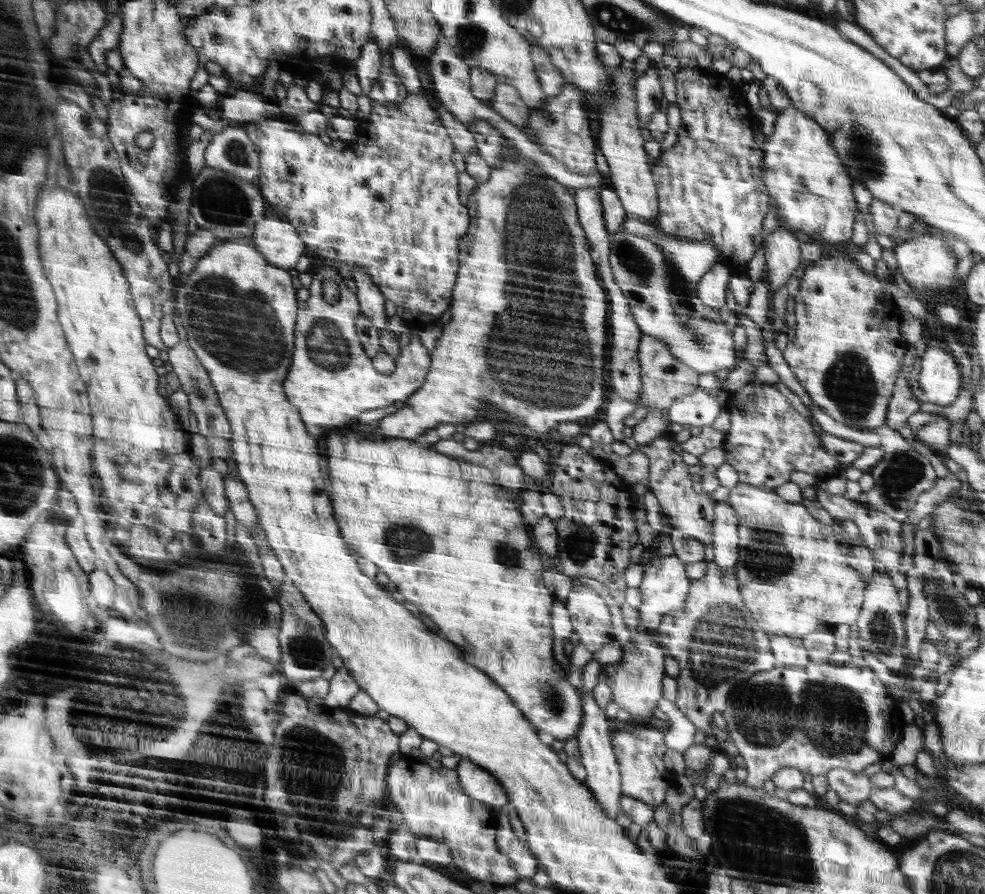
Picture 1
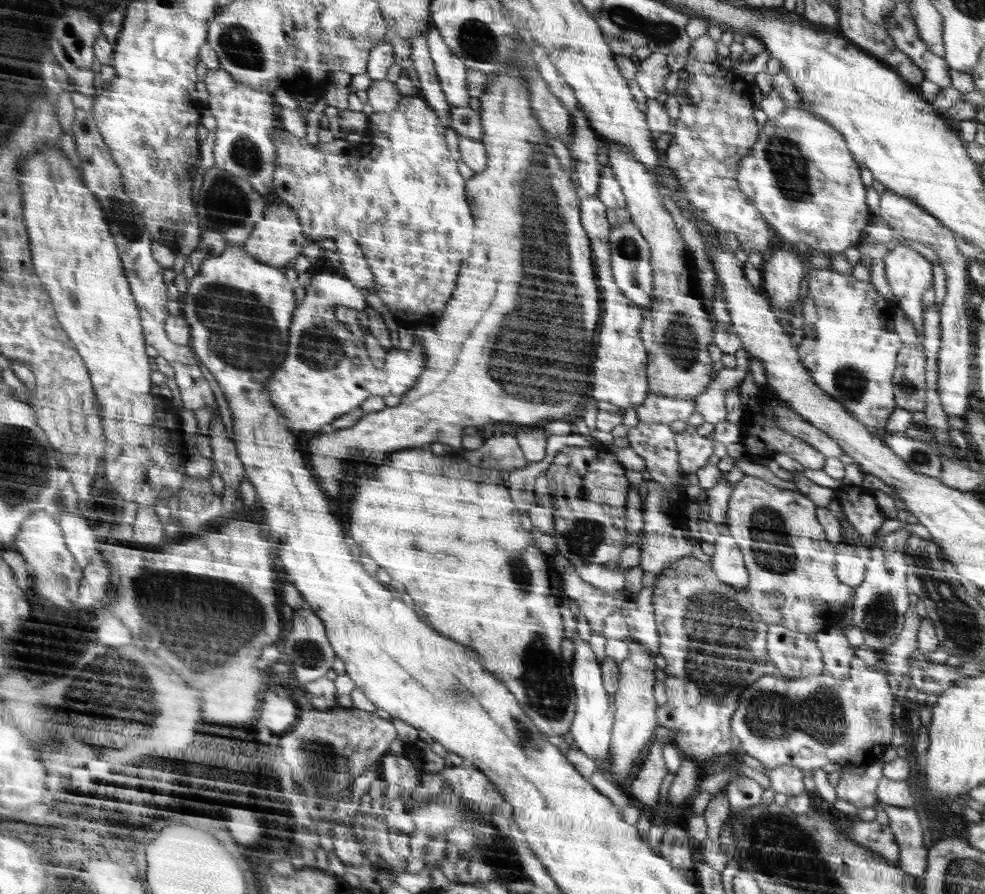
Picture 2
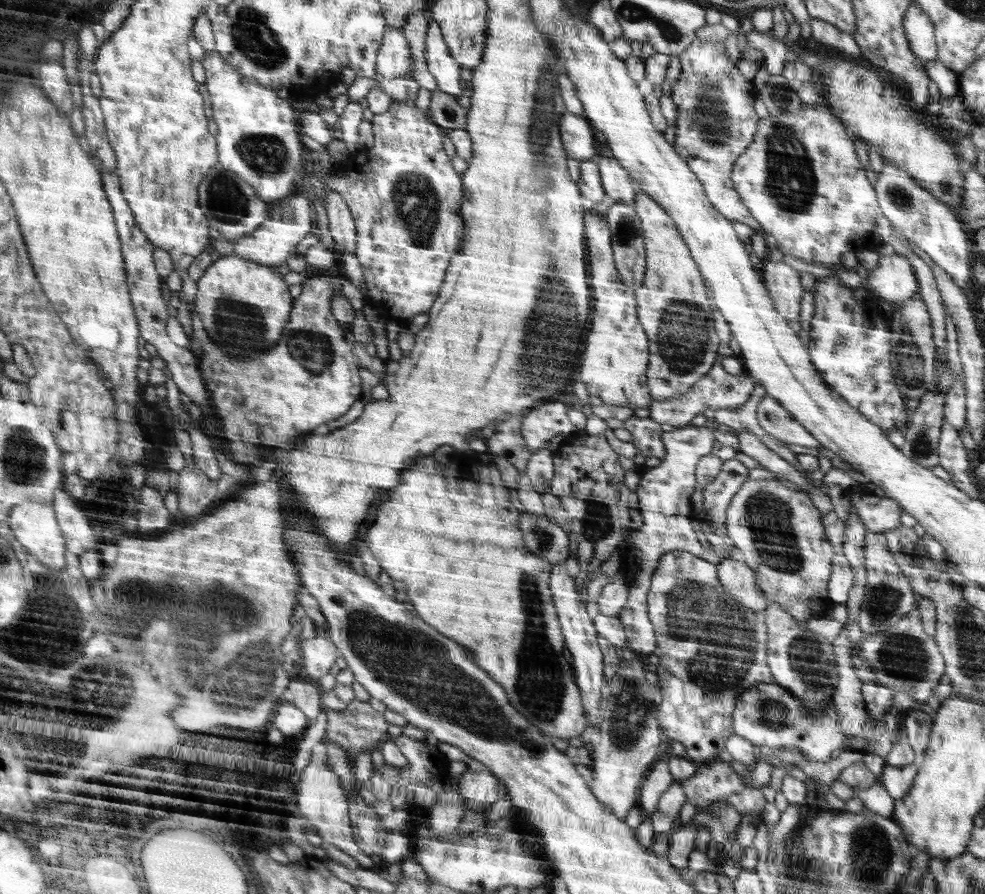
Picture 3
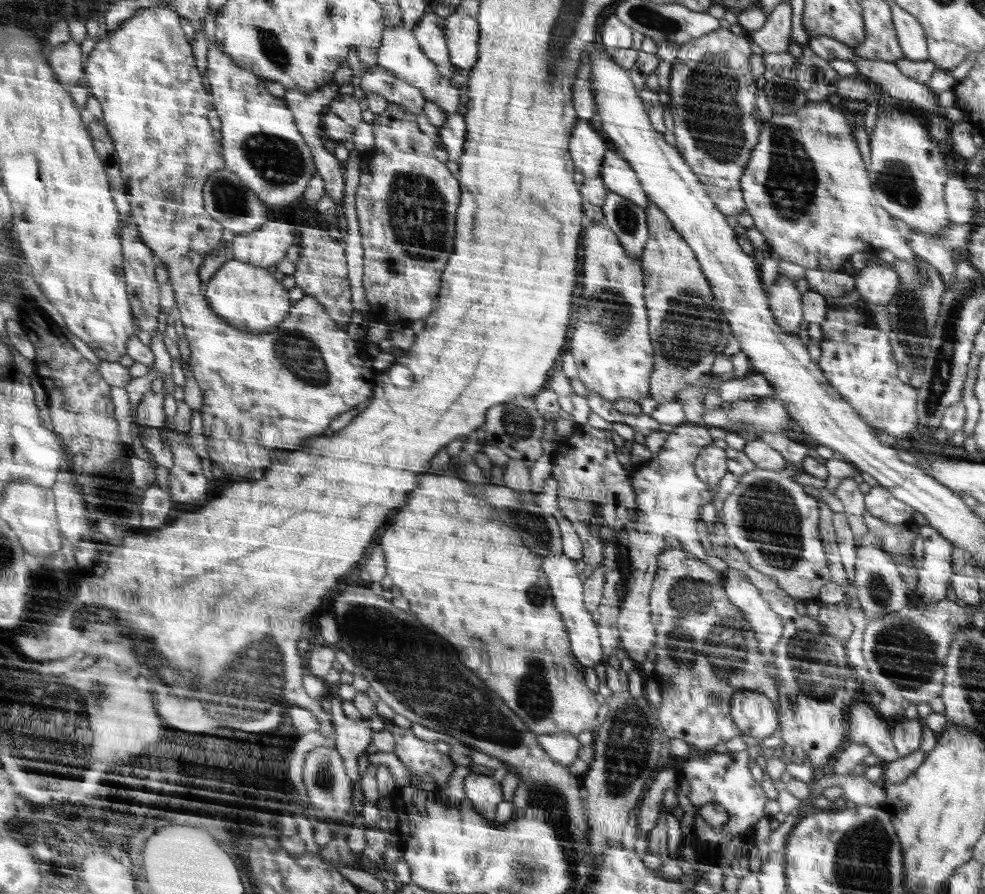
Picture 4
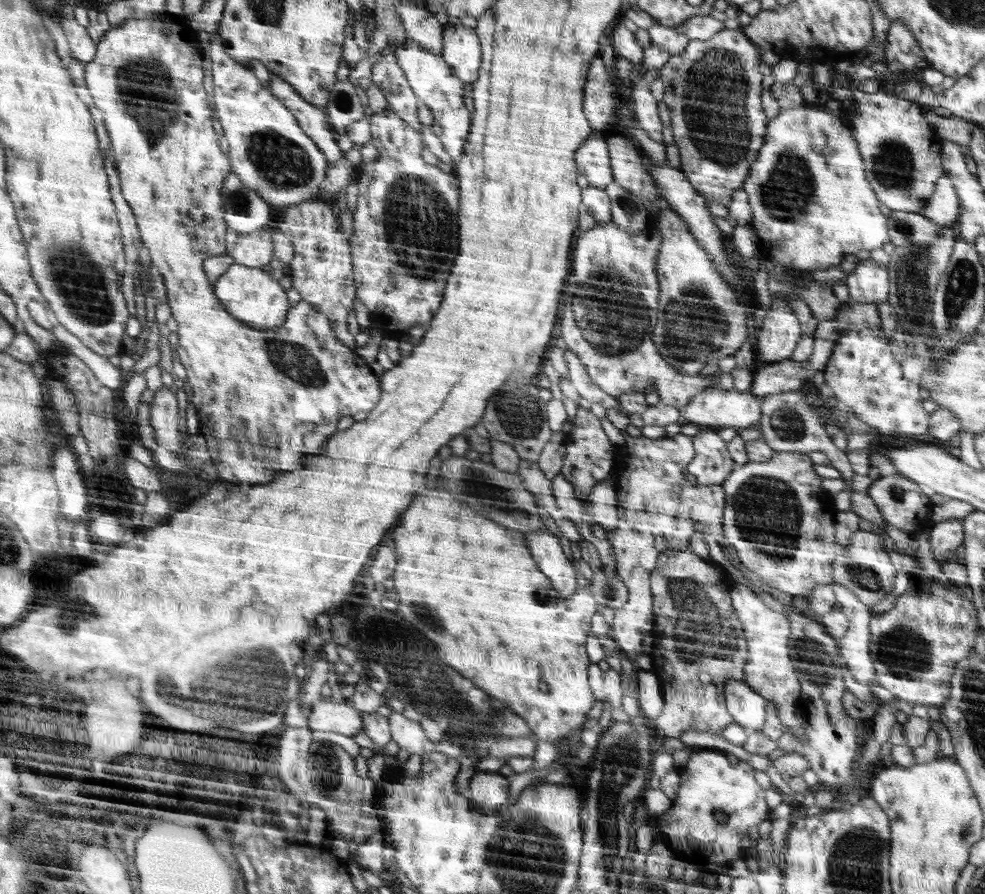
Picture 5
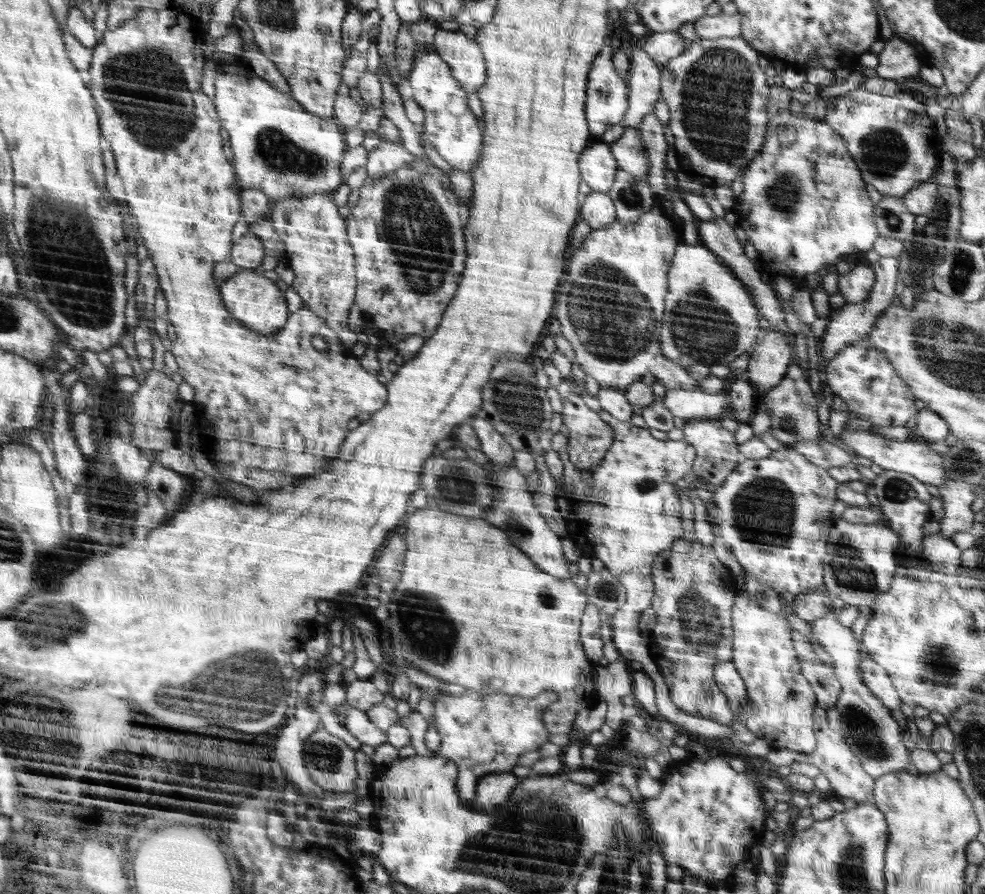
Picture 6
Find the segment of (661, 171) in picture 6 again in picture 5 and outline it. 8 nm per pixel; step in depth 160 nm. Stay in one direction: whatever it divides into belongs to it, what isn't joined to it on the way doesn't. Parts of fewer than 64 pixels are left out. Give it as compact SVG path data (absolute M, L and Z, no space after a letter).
M642 78L635 81L630 98L635 114L635 121L638 122L637 126L642 128L642 130L646 130L652 140L663 143L663 126L660 117L658 117L658 101L650 93L650 86L646 79Z

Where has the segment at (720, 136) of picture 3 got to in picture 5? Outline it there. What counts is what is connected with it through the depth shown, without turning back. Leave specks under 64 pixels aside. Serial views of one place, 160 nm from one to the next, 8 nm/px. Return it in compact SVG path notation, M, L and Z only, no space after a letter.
M720 30L708 40L689 40L682 54L671 56L671 60L659 69L665 86L663 101L671 112L671 127L674 143L680 153L679 169L692 179L692 186L710 202L728 206L732 194L743 188L743 182L750 176L751 165L763 148L766 134L766 116L760 106L762 96L762 74L758 70L758 50L744 34L736 30Z

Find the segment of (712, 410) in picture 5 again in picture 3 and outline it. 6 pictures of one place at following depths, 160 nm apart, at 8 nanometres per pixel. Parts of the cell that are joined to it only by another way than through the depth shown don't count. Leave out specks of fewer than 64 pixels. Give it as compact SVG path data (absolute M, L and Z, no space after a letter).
M765 395L757 404L759 425L774 438L790 444L817 448L821 444L775 398Z

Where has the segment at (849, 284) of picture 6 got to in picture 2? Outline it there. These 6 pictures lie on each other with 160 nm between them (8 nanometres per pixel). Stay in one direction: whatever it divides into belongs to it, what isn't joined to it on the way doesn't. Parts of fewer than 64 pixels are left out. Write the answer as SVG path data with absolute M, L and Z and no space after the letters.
M897 246L890 250L883 259L886 266L886 278L896 298L896 305L904 311L909 320L914 324L916 334L920 340L924 334L924 321L922 309L922 296L932 287L932 262L924 258L920 251L911 246Z

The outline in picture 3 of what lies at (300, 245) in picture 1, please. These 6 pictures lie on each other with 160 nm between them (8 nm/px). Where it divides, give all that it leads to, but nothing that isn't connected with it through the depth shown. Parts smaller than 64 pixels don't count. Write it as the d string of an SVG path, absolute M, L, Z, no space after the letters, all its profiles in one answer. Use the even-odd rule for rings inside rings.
M302 194L296 195L294 198L284 198L283 201L272 210L269 210L270 216L268 220L251 234L235 240L233 243L234 254L238 254L240 258L255 261L261 265L273 266L277 268L280 264L286 264L284 260L288 260L288 256L292 254L292 250L296 244L306 236L306 234L314 231L312 219L312 206L309 200ZM280 212L280 214L276 214ZM284 212L284 214L282 214Z

